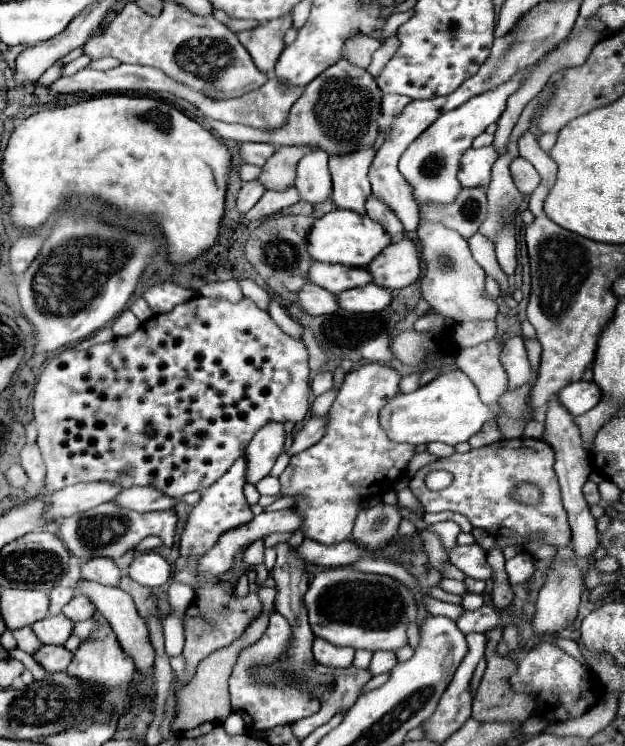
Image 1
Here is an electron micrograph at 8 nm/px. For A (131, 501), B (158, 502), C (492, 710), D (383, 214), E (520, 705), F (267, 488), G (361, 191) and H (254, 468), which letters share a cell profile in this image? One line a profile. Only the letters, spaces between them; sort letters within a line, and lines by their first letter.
A B
C E
D
F
G
H

